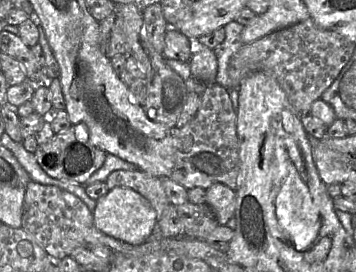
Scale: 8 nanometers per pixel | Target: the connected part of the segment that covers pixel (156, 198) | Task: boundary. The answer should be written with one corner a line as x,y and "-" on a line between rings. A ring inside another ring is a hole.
116,170
109,174
105,184
107,188
131,188
146,198
155,209
157,220
161,219
164,209
170,204
164,190
163,179
136,170

